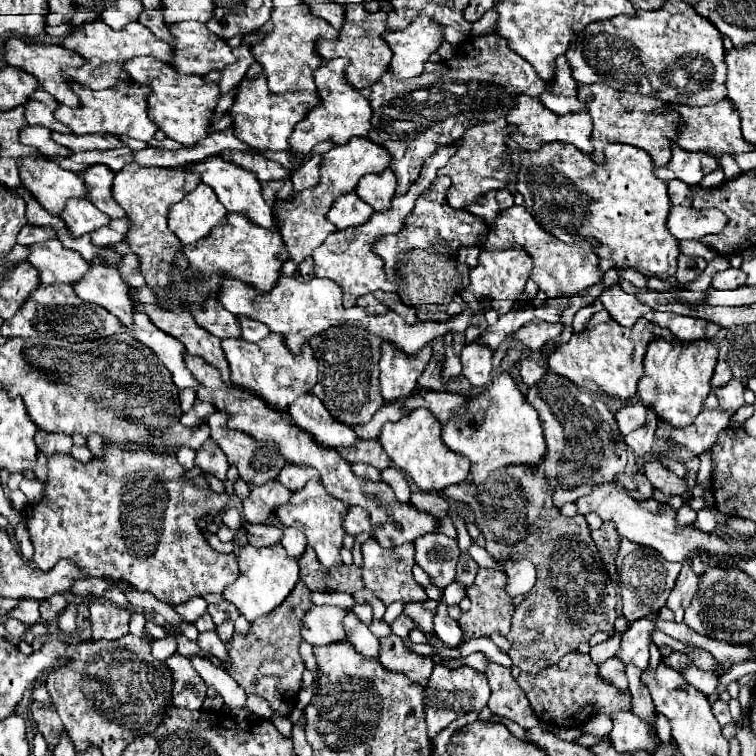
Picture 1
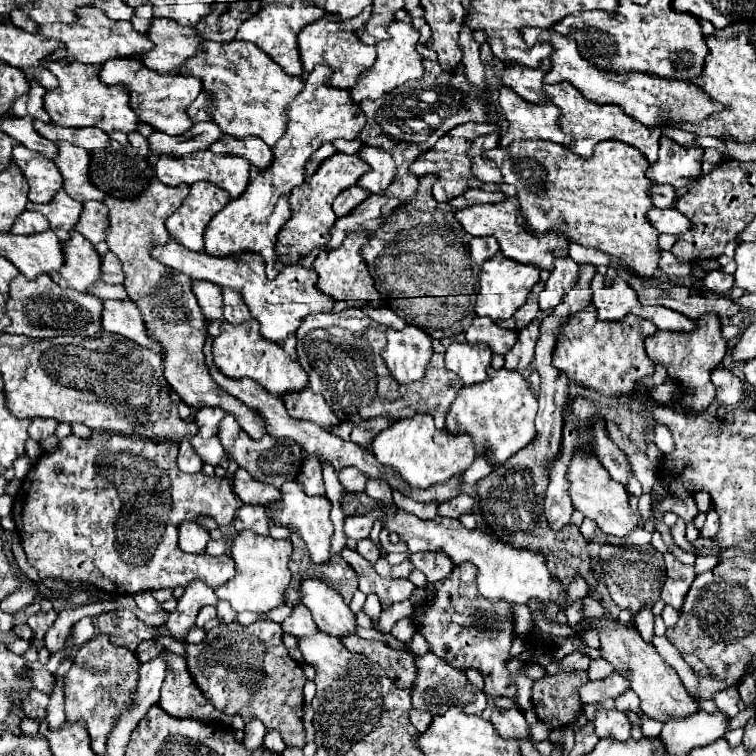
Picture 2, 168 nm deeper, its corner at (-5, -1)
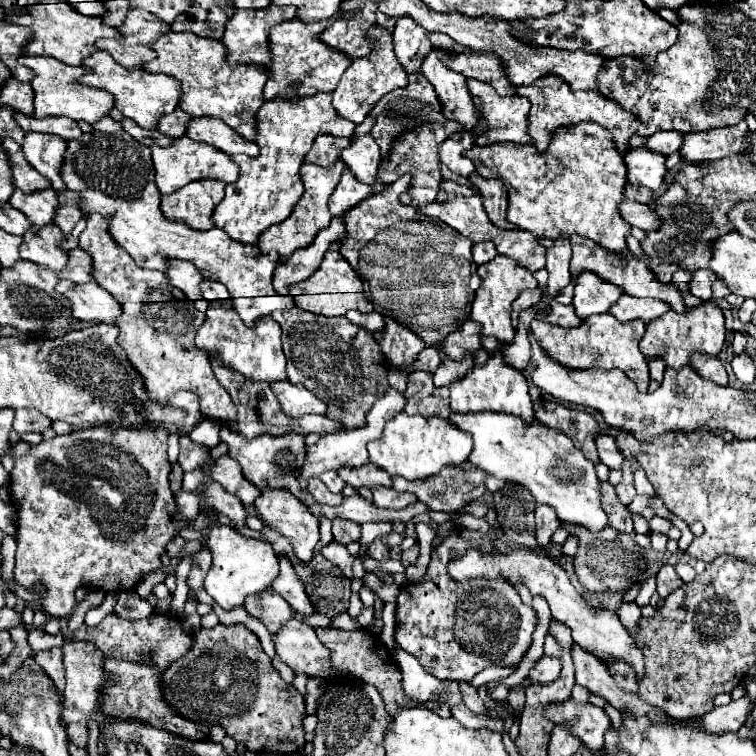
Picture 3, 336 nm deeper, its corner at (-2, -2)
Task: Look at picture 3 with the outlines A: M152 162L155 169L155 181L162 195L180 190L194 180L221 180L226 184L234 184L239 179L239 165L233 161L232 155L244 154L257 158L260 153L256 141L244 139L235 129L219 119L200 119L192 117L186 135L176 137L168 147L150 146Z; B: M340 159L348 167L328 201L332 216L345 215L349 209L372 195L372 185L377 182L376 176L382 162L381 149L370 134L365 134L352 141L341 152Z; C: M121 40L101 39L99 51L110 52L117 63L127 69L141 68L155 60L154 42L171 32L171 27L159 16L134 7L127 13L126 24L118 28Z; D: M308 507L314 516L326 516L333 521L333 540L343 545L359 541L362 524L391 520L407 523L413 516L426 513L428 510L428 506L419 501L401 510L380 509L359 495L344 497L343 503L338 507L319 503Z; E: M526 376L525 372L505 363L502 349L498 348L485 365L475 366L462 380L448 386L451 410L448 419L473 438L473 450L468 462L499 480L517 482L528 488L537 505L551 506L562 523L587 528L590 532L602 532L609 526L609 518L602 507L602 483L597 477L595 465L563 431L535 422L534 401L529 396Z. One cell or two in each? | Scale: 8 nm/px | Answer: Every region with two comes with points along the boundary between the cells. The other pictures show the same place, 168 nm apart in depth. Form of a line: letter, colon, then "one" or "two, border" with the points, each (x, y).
A: two, border (185, 135), (196, 141), (210, 144), (231, 155)
B: two, border (348, 167), (356, 179), (371, 185)
C: one
D: two, border (332, 520), (337, 516), (351, 519), (361, 524)
E: two, border (451, 414), (476, 414), (483, 411), (503, 412), (513, 414), (525, 425), (534, 422)

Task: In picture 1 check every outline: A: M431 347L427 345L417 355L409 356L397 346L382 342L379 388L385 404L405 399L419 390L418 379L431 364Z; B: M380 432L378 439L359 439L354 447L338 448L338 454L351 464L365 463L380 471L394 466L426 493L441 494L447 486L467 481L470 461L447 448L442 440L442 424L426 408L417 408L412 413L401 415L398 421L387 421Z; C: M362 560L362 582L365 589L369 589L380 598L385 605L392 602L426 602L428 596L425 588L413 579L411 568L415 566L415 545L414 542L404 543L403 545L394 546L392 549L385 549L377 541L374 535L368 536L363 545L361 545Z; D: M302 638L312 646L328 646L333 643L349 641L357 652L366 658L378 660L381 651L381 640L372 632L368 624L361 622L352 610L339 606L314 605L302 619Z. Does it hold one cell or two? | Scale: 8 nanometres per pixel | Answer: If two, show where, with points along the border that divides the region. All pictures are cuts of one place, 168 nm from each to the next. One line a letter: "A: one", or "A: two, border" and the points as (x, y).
A: one
B: two, border (378, 439), (377, 441), (393, 465)
C: one
D: two, border (348, 610), (342, 622), (348, 640)

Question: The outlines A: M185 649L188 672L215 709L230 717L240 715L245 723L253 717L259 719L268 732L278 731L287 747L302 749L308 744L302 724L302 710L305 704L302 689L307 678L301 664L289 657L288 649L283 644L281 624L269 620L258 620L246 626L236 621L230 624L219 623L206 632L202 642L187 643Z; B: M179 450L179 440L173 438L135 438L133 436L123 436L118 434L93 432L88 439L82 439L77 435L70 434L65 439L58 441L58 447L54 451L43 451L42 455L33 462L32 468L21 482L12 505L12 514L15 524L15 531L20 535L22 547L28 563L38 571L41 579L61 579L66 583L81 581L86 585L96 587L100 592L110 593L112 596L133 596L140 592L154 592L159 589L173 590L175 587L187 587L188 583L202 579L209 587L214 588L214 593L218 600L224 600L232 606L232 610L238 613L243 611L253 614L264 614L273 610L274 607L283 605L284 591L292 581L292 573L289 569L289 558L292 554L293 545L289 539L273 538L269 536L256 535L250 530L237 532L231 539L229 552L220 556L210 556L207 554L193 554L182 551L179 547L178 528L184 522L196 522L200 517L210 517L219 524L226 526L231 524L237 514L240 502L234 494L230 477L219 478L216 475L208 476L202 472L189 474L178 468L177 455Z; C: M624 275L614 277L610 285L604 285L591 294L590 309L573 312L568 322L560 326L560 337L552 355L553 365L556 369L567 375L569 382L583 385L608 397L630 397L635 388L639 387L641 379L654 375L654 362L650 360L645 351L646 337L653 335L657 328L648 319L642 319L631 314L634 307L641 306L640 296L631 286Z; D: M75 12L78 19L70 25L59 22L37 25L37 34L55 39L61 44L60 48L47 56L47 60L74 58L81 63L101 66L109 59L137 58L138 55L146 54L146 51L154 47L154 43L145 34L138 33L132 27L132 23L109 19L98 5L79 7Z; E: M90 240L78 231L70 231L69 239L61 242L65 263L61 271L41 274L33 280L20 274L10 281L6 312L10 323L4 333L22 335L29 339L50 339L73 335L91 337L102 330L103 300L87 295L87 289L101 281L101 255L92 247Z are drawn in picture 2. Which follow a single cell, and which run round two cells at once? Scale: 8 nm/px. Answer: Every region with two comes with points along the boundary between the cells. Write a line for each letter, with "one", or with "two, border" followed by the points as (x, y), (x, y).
A: one
B: two, border (228, 553), (234, 564), (234, 574), (220, 586), (214, 588)
C: two, border (593, 308), (594, 314), (601, 320), (618, 320), (626, 314), (630, 314)
D: one
E: two, border (49, 274), (59, 286), (69, 287), (86, 293)

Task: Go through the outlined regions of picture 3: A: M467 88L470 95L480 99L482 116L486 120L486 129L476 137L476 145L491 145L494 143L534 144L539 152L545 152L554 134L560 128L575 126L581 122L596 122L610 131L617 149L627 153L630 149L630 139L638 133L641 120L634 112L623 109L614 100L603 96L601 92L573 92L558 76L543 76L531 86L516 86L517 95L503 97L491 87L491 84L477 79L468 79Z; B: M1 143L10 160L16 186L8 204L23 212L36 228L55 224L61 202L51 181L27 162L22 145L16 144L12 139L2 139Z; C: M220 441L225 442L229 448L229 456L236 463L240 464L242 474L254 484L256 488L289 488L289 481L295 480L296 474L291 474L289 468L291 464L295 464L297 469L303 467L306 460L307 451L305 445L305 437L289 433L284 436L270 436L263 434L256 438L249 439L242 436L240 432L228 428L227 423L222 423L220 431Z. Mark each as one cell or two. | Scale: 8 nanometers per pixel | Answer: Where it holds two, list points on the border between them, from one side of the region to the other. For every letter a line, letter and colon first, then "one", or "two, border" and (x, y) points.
A: two, border (517, 95), (522, 95), (529, 103), (528, 134), (532, 142)
B: two, border (52, 187), (33, 191), (29, 194), (16, 189)
C: one

